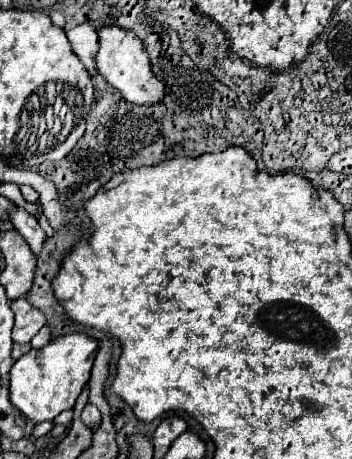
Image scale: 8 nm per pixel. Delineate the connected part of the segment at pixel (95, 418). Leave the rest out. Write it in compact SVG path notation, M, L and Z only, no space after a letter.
M87 403L85 409L83 409L83 413L81 413L81 419L83 419L83 423L85 423L89 429L95 431L95 429L99 427L99 423L101 423L101 413L97 411L95 405Z

